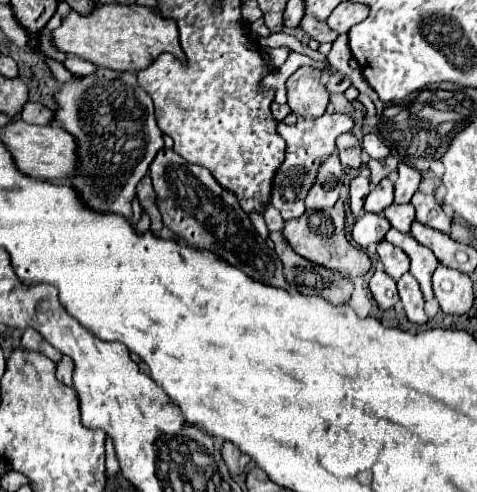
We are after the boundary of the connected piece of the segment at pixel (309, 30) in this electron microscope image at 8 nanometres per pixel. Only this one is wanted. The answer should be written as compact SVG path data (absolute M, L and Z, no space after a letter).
M306 15L306 17L302 19L302 25L300 25L300 27L304 29L304 33L306 33L308 37L312 37L312 39L316 39L316 41L320 41L320 43L334 43L336 37L338 37L336 31L328 29L328 25L326 25L324 21L318 21L318 19L312 17L312 15Z

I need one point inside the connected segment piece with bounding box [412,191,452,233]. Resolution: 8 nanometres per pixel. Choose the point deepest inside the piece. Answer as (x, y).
(428, 212)

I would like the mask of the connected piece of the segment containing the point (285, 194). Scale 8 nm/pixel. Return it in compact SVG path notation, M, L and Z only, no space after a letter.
M326 113L324 117L318 119L300 117L296 125L286 125L282 121L278 123L278 131L288 147L286 147L286 161L276 173L276 183L270 203L282 213L286 221L296 219L304 213L304 195L308 193L308 187L312 187L312 179L316 177L316 167L320 167L320 159L324 159L324 155L330 155L336 149L336 137L346 131L352 131L352 127L354 119L352 115L346 113Z

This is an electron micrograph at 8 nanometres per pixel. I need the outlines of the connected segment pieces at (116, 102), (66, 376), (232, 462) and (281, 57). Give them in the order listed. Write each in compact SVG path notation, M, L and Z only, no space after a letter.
M96 69L84 77L72 77L56 93L56 111L54 121L60 121L62 127L76 139L76 171L70 177L70 187L78 193L78 199L92 211L98 213L118 213L126 219L132 217L132 199L136 197L136 185L148 173L148 167L156 153L164 147L162 131L156 125L154 105L150 95L138 85L134 71L110 71Z
M64 355L56 367L56 379L64 385L72 385L72 371L74 371L74 363L70 357Z
M230 441L224 443L224 447L222 447L222 457L224 457L226 465L228 465L230 475L240 475L240 473L246 469L246 465L250 463L250 457L244 455L244 453L242 453L234 443L230 443Z
M281 47L281 48L262 48L262 55L266 63L272 69L277 69L282 66L282 64L286 61L289 55L289 49Z

